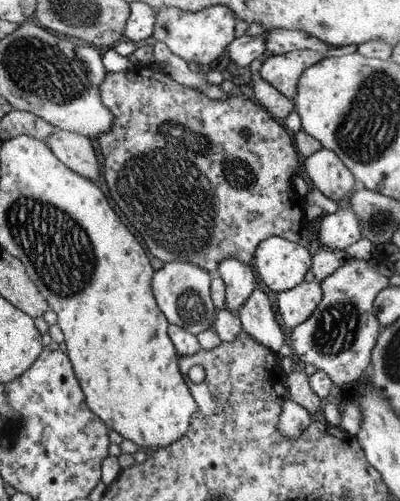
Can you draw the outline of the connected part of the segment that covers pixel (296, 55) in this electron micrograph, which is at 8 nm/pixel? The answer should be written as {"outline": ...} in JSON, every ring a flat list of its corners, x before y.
{"outline":[[292,50,284,55,270,56,261,59,259,78,271,85,280,95,292,101,301,73,324,57,326,55,306,50]]}

